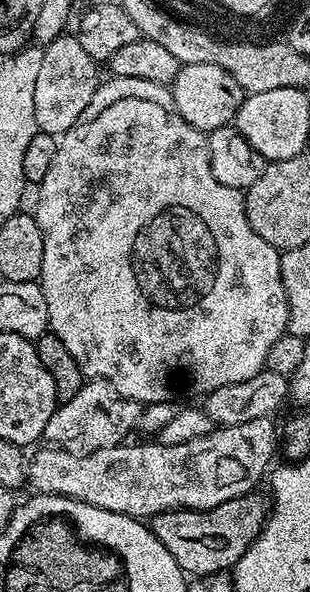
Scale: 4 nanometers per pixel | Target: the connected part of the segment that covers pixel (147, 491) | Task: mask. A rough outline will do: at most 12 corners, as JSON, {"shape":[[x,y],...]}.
{"shape":[[255,418],[180,446],[38,447],[30,485],[138,518],[254,491]]}

